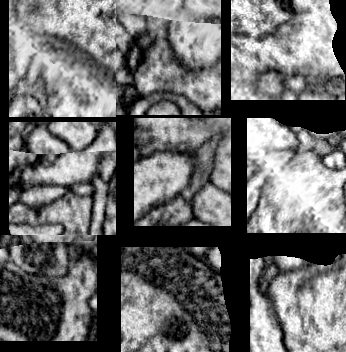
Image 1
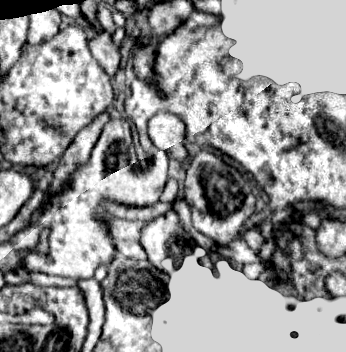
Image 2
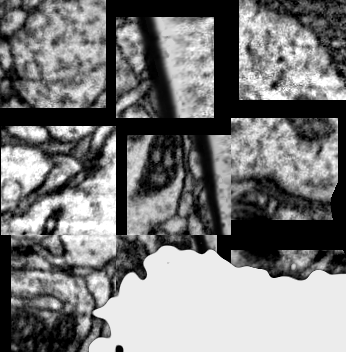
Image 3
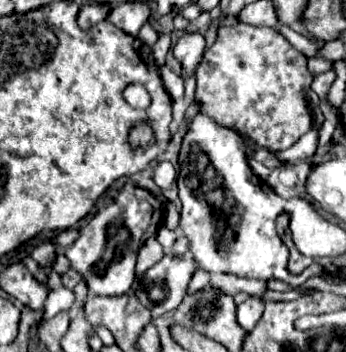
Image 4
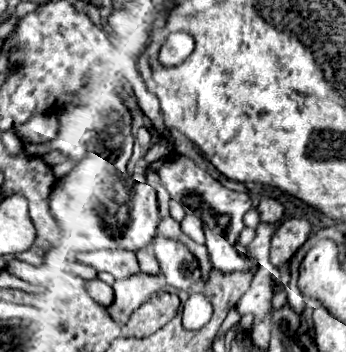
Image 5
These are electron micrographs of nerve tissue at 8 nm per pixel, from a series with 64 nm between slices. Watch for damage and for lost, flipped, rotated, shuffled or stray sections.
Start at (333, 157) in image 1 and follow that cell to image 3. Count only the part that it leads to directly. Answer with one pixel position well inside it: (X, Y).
(135, 42)

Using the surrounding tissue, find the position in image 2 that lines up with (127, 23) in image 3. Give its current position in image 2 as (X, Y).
(98, 37)

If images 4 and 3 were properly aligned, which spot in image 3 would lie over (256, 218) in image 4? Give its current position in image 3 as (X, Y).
(86, 205)

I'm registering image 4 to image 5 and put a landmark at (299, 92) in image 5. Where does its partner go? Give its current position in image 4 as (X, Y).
(14, 136)

